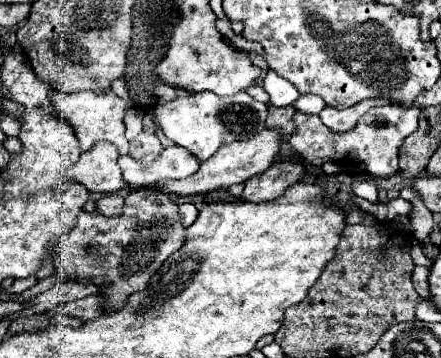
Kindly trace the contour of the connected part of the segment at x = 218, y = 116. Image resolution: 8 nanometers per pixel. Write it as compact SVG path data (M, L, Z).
M245 91L233 97L217 97L215 93L193 93L191 97L177 97L165 105L159 99L149 115L175 145L185 147L199 161L207 161L219 149L219 145L247 139L245 133L257 133L267 127L267 105L253 99Z

